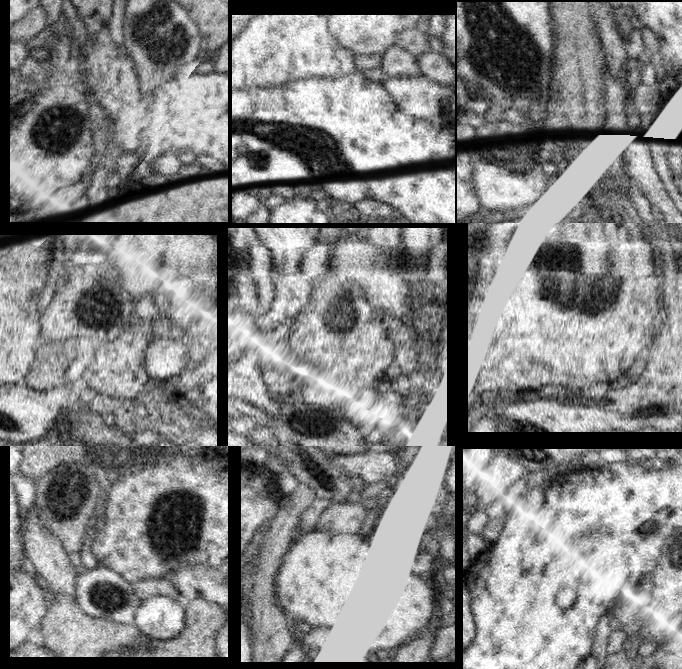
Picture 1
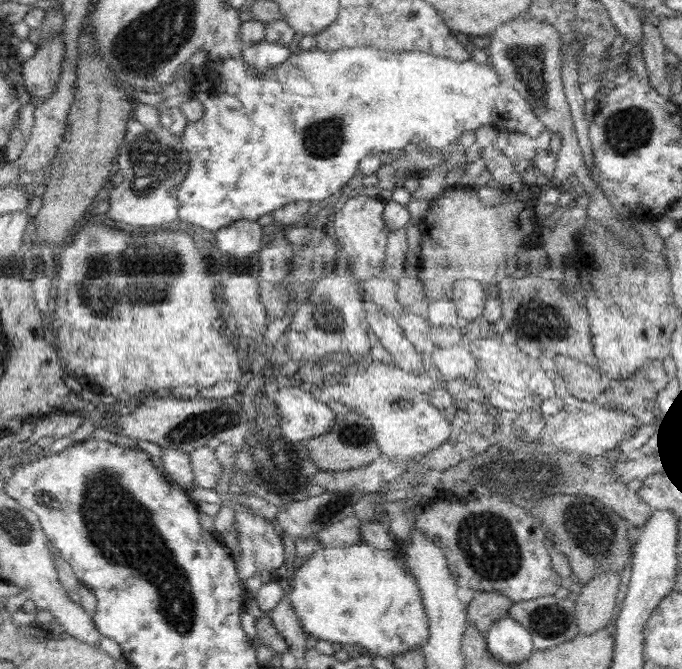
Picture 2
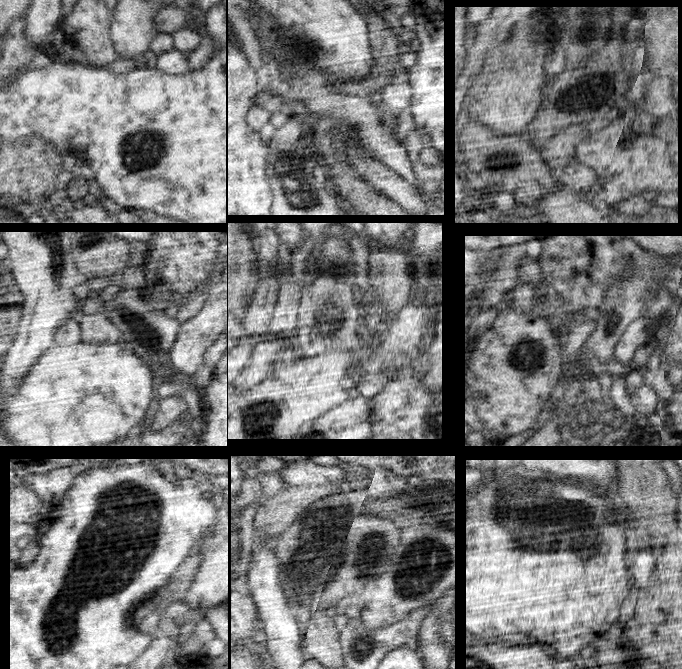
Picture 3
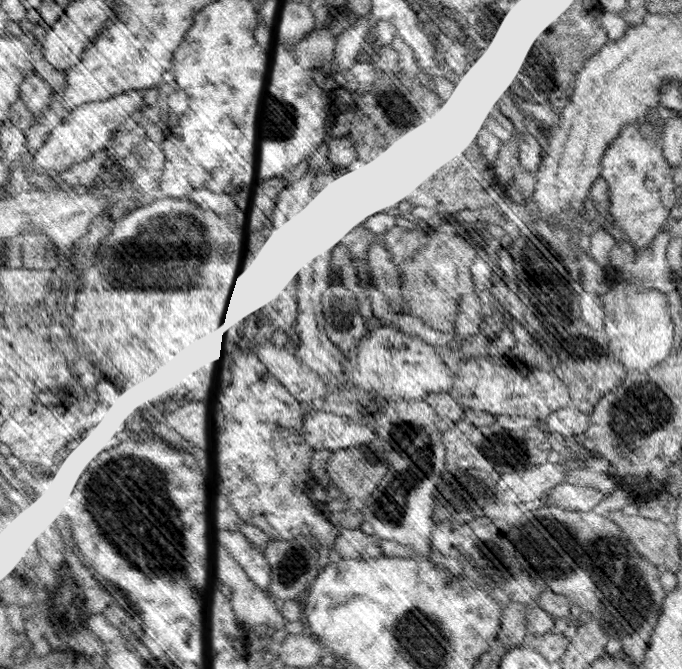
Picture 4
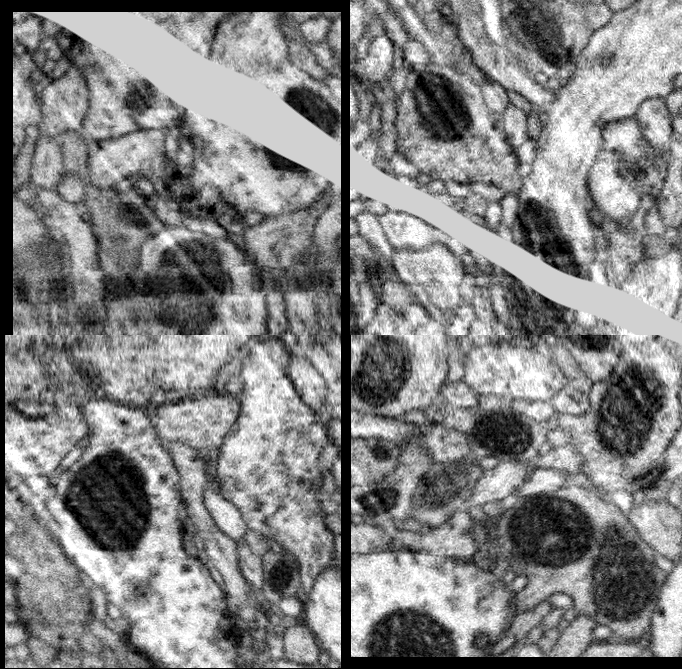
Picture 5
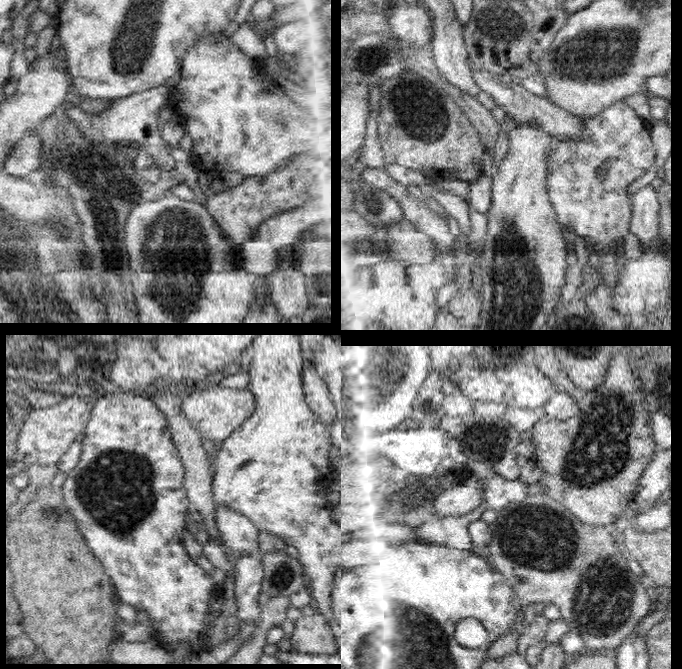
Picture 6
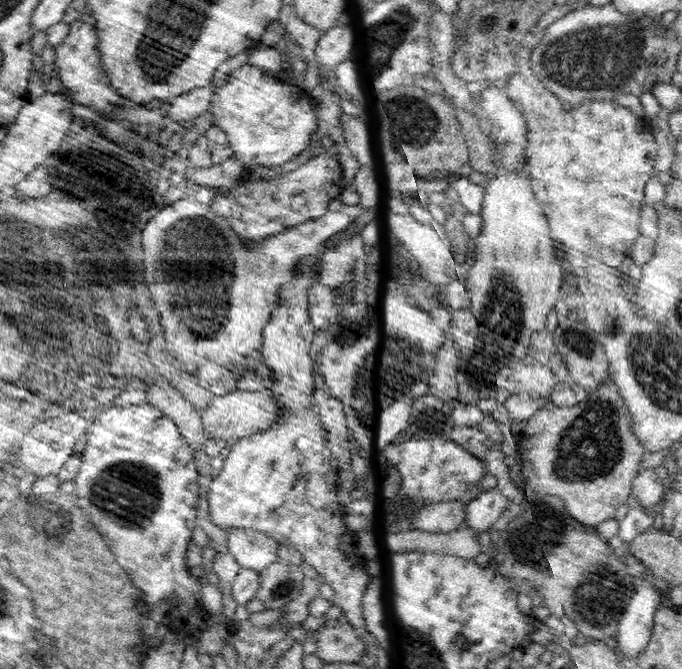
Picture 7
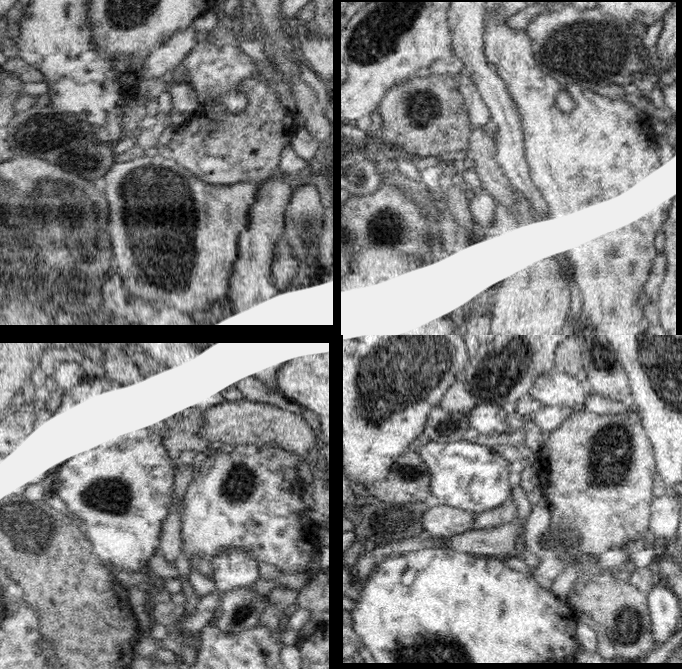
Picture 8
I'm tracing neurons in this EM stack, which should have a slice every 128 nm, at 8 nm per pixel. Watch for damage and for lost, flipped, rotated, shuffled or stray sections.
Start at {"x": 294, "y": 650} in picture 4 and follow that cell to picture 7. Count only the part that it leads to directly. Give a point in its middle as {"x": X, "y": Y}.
{"x": 340, "y": 644}

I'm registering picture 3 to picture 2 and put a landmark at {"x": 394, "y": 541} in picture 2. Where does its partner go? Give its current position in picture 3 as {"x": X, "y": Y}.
{"x": 55, "y": 340}

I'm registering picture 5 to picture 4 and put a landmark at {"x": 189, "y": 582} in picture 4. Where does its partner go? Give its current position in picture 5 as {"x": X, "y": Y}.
{"x": 156, "y": 571}

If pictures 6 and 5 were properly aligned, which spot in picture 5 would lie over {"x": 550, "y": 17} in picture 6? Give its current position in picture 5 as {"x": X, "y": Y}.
{"x": 576, "y": 18}

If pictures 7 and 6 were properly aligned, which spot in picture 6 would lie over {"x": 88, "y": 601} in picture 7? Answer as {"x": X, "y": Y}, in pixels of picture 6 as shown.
{"x": 81, "y": 595}

